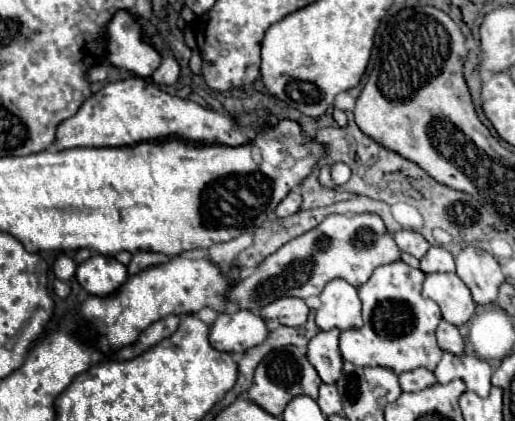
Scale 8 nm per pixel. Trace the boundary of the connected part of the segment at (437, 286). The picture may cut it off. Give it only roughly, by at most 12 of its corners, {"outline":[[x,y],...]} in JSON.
{"outline":[[426,273],[422,295],[460,327],[474,313],[456,273]]}

